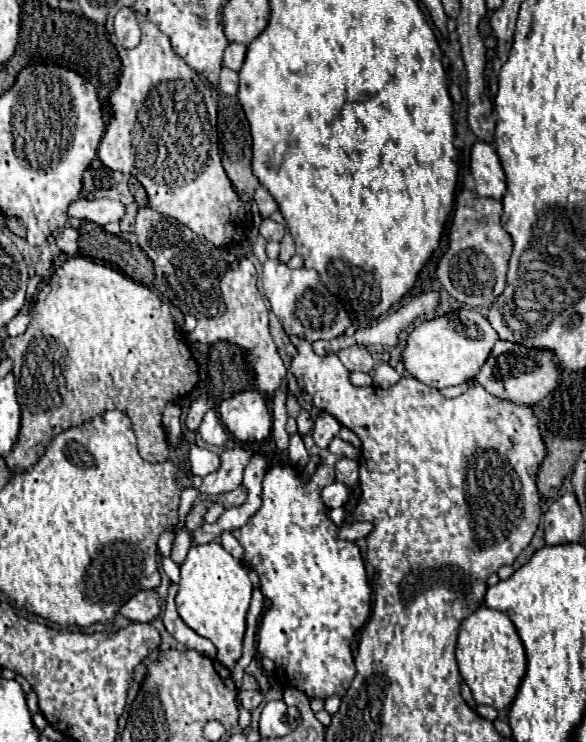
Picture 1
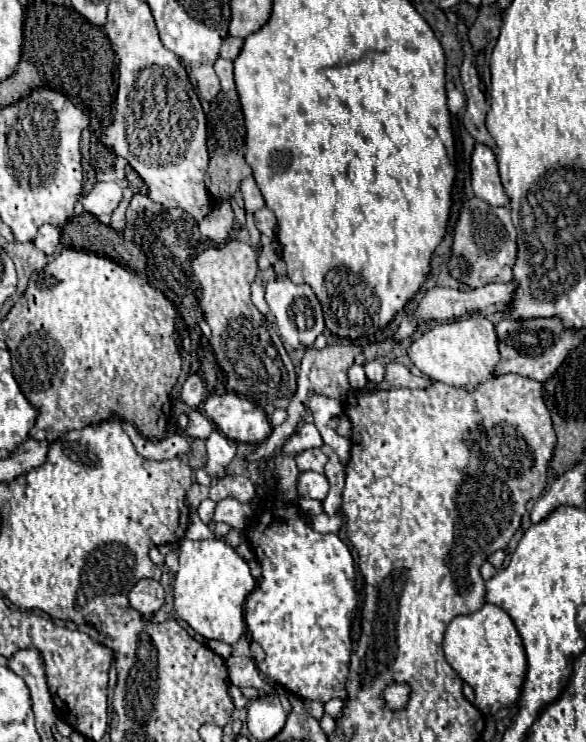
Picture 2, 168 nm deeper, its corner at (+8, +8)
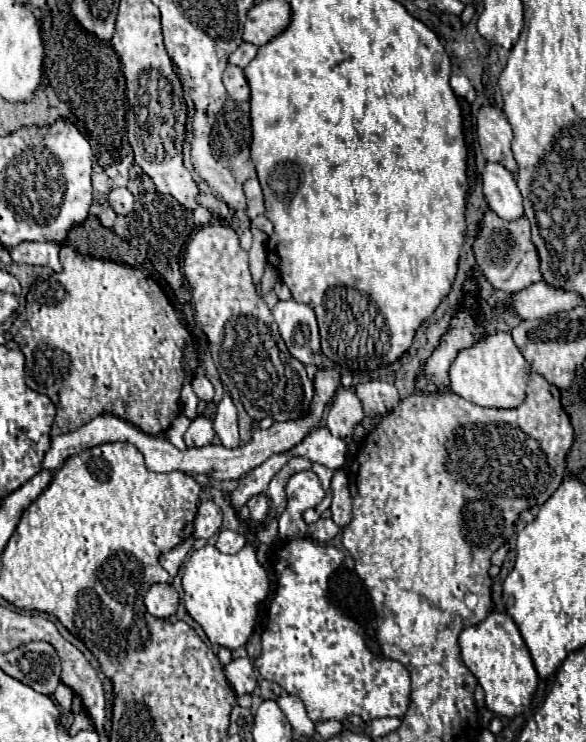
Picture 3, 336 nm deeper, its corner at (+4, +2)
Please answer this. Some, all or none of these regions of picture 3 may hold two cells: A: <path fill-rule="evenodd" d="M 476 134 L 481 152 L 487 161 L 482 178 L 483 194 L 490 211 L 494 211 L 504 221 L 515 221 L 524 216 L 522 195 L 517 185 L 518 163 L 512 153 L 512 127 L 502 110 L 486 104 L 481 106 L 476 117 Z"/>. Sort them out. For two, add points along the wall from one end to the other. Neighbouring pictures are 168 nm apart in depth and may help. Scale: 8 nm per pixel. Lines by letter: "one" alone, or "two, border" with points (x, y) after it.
A: two, border (487, 162), (499, 162), (515, 176)

